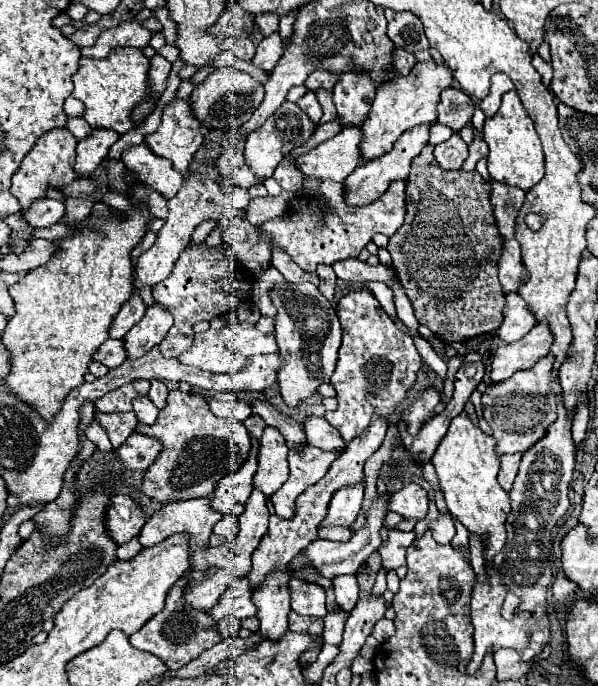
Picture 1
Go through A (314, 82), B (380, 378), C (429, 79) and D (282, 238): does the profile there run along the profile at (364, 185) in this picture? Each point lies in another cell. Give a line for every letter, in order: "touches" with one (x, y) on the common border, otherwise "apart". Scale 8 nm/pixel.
A: apart
B: apart
C: touches (396, 140)
D: touches (371, 201)

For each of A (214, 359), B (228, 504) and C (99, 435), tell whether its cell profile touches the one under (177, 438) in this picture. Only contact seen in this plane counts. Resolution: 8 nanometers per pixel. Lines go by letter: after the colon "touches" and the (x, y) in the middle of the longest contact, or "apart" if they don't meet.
A: apart
B: touches (234, 471)
C: apart

